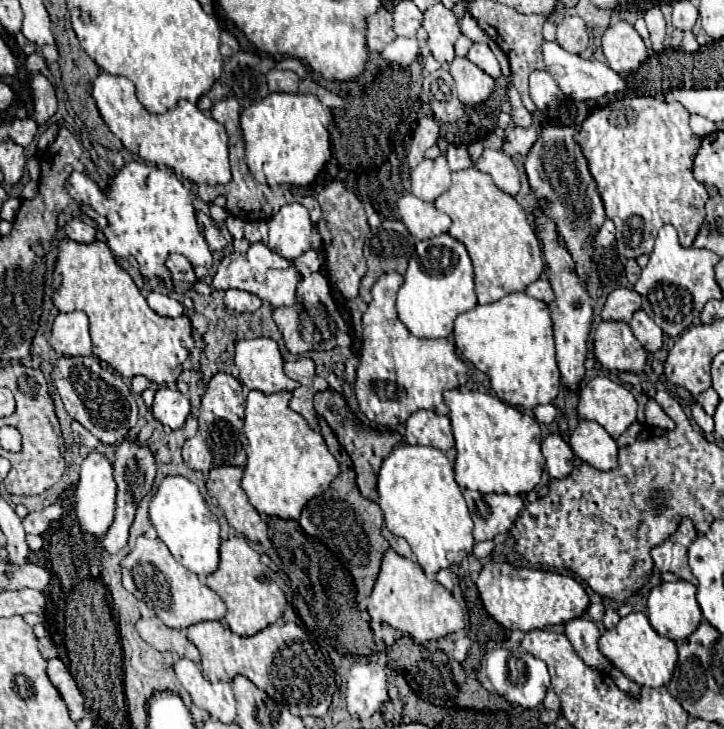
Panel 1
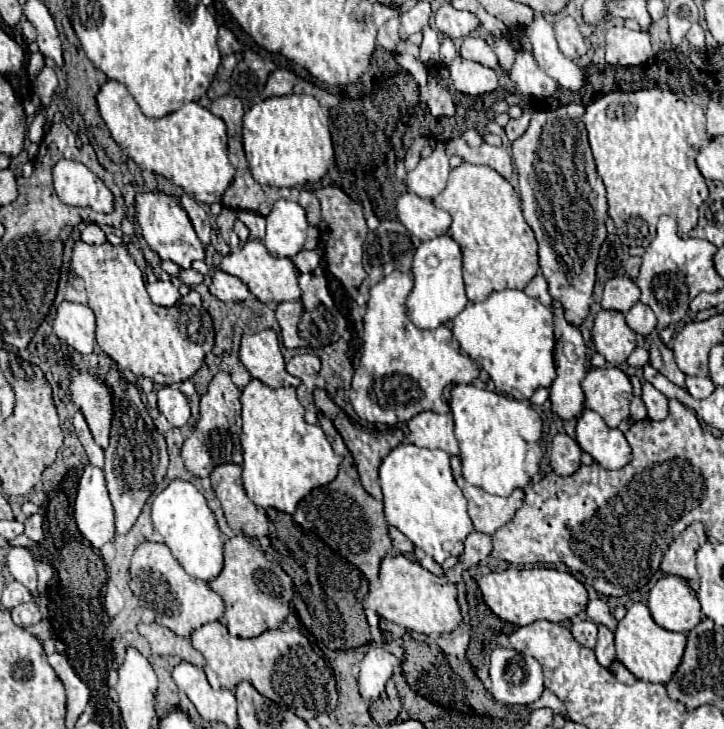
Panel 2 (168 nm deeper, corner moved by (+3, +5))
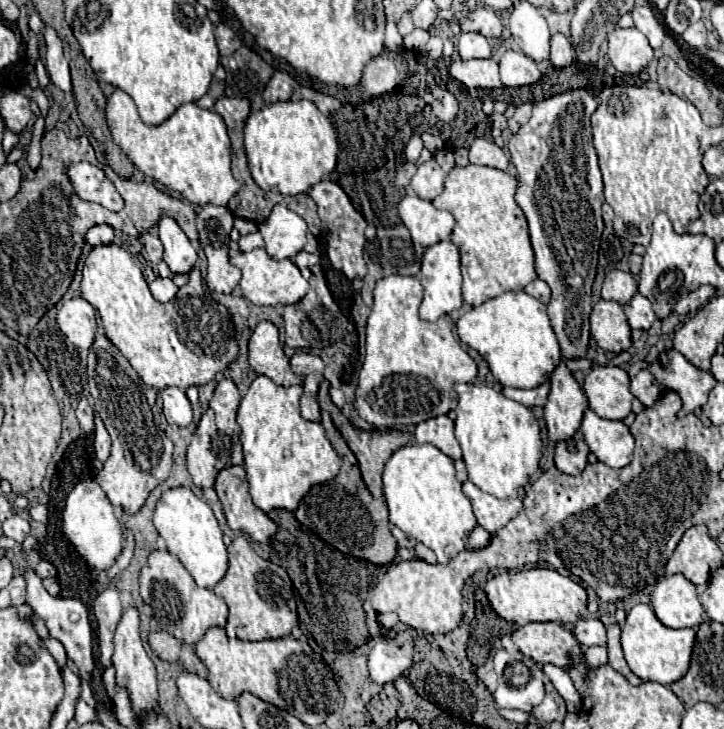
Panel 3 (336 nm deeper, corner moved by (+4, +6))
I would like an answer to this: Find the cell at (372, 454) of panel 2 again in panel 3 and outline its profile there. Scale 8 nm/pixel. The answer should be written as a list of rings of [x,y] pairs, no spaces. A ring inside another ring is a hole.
[[[322,381],[322,383],[320,383],[320,391],[318,391],[318,403],[320,403],[320,407],[332,415],[332,421],[334,421],[336,429],[342,433],[342,437],[344,437],[346,443],[348,443],[348,447],[350,447],[352,453],[356,455],[356,459],[358,459],[358,463],[360,463],[362,479],[364,479],[364,483],[368,485],[370,493],[372,493],[376,499],[384,499],[384,495],[382,495],[382,469],[384,469],[388,457],[390,457],[396,449],[400,449],[402,445],[406,445],[408,441],[412,441],[410,433],[396,429],[388,429],[385,431],[356,429],[356,427],[342,415],[342,411],[330,401],[328,389],[330,389],[330,383],[328,383],[328,381]]]

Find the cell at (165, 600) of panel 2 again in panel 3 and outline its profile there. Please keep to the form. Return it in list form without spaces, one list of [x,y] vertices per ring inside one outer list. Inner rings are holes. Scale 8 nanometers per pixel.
[[[168,551],[150,553],[148,563],[140,573],[140,595],[144,603],[154,609],[154,619],[160,629],[172,633],[176,639],[188,645],[196,645],[210,627],[224,627],[228,619],[228,607],[222,597],[210,589],[200,589],[178,557],[170,555]]]

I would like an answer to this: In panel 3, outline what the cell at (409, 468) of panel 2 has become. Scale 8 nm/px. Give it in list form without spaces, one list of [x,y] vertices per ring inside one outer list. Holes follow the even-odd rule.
[[[404,445],[392,453],[390,461],[384,467],[382,479],[384,479],[384,497],[390,509],[390,523],[400,527],[408,537],[430,547],[436,553],[438,563],[454,559],[466,547],[466,539],[470,537],[478,521],[472,513],[468,497],[462,493],[462,483],[458,483],[456,479],[454,461],[448,455],[444,455],[434,445]]]

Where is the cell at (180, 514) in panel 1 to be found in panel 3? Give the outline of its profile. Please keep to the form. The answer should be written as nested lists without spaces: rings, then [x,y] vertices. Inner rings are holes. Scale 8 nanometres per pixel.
[[[176,487],[162,493],[154,511],[154,527],[158,529],[158,549],[176,555],[200,587],[212,589],[226,575],[228,557],[220,525],[210,505],[204,499],[198,499],[190,489]]]

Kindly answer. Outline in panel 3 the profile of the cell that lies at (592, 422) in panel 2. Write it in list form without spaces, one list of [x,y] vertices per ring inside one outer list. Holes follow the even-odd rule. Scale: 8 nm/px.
[[[588,409],[584,413],[582,433],[590,451],[608,467],[620,469],[632,461],[634,437],[622,421],[602,419],[592,409]]]

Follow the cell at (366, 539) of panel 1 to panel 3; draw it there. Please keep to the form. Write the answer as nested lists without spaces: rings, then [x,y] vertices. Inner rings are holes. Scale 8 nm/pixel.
[[[322,411],[322,427],[326,429],[328,441],[334,445],[336,453],[342,459],[342,469],[334,479],[322,483],[322,485],[314,485],[304,495],[304,499],[300,501],[300,505],[296,509],[296,519],[302,525],[306,525],[308,529],[312,529],[314,533],[318,533],[326,543],[334,545],[338,551],[350,553],[358,559],[366,559],[376,565],[386,565],[396,557],[396,551],[398,551],[396,539],[390,533],[388,507],[386,507],[384,499],[374,499],[370,495],[368,487],[364,485],[364,481],[360,477],[358,461],[354,457],[354,453],[348,449],[346,441],[338,433],[338,429],[332,425],[328,411]]]

